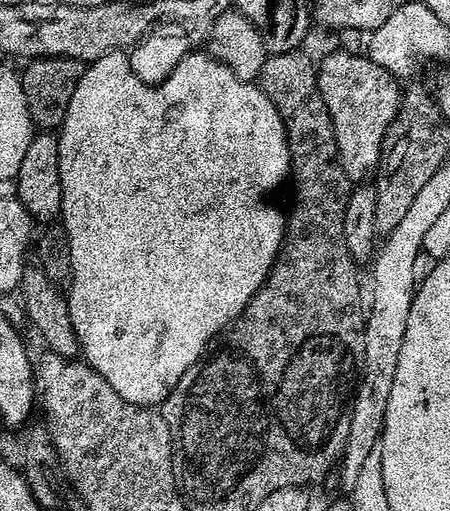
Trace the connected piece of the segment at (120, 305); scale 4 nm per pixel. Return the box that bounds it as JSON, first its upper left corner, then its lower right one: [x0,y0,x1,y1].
[57,50,291,408]

